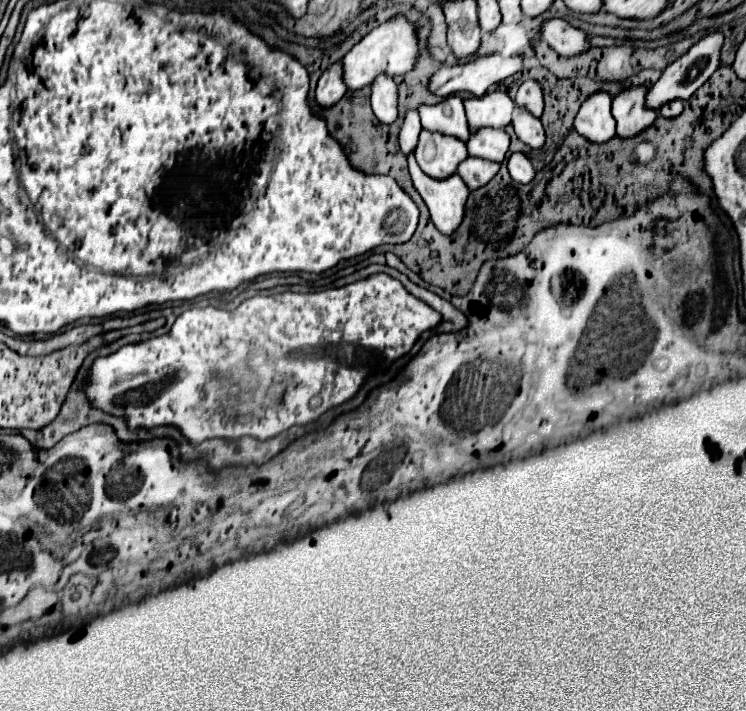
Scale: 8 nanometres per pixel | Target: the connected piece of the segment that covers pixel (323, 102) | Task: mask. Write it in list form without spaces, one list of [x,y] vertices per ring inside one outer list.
[[[336,62],[328,66],[316,86],[316,102],[320,106],[332,106],[336,104],[346,92],[346,84],[342,78],[342,62]]]

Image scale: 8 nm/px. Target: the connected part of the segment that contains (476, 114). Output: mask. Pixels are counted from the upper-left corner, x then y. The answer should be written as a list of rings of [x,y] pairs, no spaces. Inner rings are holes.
[[[496,90],[492,94],[484,94],[482,98],[466,98],[464,108],[472,132],[484,126],[506,128],[512,122],[514,100],[508,94]]]

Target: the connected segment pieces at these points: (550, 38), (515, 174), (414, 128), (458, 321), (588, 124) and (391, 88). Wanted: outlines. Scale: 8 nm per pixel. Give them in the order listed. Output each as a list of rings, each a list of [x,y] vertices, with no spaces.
[[[562,18],[544,20],[542,28],[540,28],[540,36],[542,36],[542,40],[546,40],[550,44],[550,48],[554,48],[562,56],[576,56],[576,54],[584,52],[584,48],[588,48],[586,34],[582,30],[570,26]]]
[[[512,152],[510,154],[508,172],[520,184],[528,184],[534,178],[534,168],[530,164],[530,158],[524,152]]]
[[[406,110],[406,116],[402,120],[400,134],[398,134],[398,142],[400,142],[400,148],[402,148],[404,154],[414,152],[414,148],[418,144],[420,130],[422,130],[422,124],[420,124],[418,112],[416,110]]]
[[[444,304],[444,308],[440,308],[440,312],[444,312],[442,320],[448,320],[448,324],[452,324],[452,332],[460,330],[460,328],[464,328],[468,324],[466,316],[458,308],[448,308],[448,304]]]
[[[594,92],[584,100],[574,118],[574,128],[590,142],[606,142],[616,134],[616,120],[610,112],[612,96],[608,92]]]
[[[376,76],[374,84],[370,86],[372,94],[372,110],[376,114],[376,118],[382,124],[392,124],[398,120],[398,94],[396,94],[396,84],[392,80],[392,76]]]

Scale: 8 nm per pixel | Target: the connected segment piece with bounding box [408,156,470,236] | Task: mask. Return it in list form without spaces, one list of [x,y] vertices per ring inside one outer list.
[[[408,156],[408,170],[414,188],[430,210],[432,222],[442,234],[450,236],[462,222],[464,204],[470,194],[468,186],[464,184],[464,180],[460,180],[458,174],[448,176],[448,180],[432,180],[432,176],[420,170],[414,156]]]

